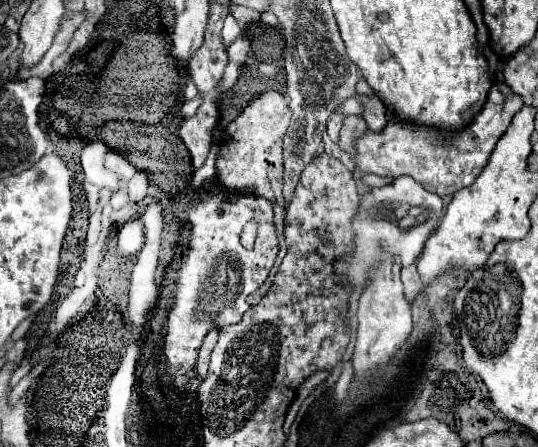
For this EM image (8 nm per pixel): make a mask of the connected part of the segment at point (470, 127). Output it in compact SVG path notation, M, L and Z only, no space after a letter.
M494 83L482 111L460 131L434 131L428 127L414 127L404 123L388 123L382 133L366 131L364 137L356 141L354 163L364 173L374 173L382 177L402 177L408 175L416 179L426 191L438 193L440 197L452 197L452 193L470 187L470 183L486 167L496 141L508 129L512 117L522 107L522 99L512 93L506 83Z

